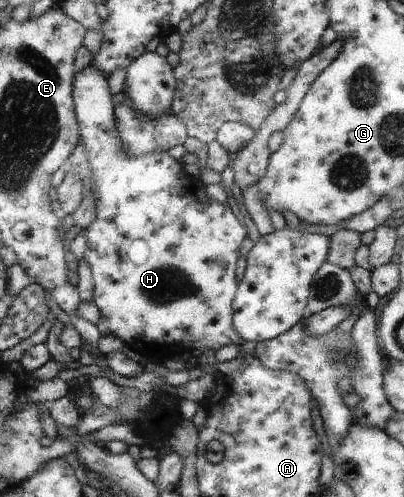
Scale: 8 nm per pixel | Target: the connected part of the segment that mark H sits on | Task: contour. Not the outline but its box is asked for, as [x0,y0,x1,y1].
[73,63,248,363]

